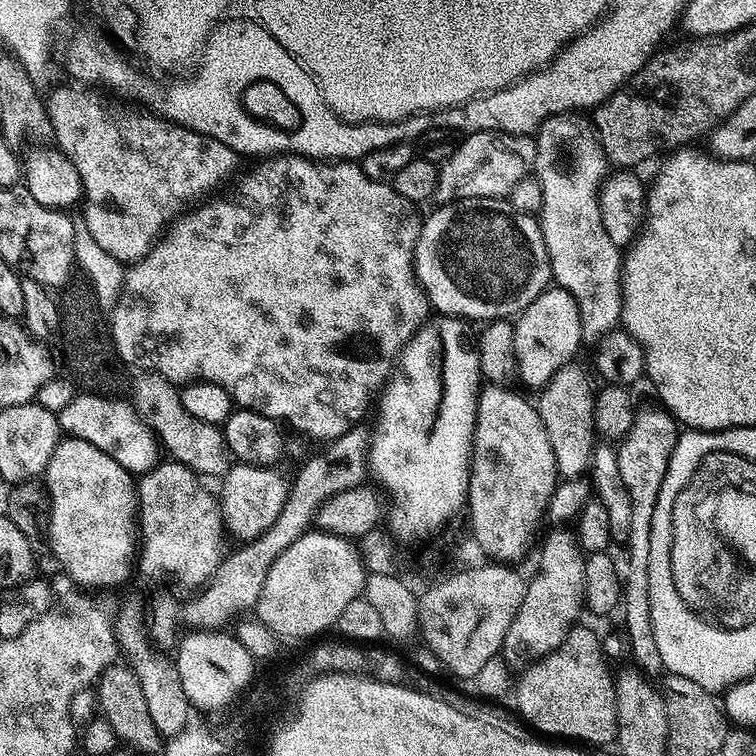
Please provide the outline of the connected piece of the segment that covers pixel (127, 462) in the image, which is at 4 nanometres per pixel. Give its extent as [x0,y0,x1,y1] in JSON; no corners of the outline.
[58,394,162,474]

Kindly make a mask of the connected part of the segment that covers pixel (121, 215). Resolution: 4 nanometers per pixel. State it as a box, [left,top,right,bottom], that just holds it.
[49,94,242,266]

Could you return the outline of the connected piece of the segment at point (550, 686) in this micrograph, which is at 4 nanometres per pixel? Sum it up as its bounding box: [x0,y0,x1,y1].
[514,626,616,745]

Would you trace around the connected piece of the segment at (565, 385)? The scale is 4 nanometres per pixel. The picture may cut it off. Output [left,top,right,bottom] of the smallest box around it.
[538,362,594,480]

